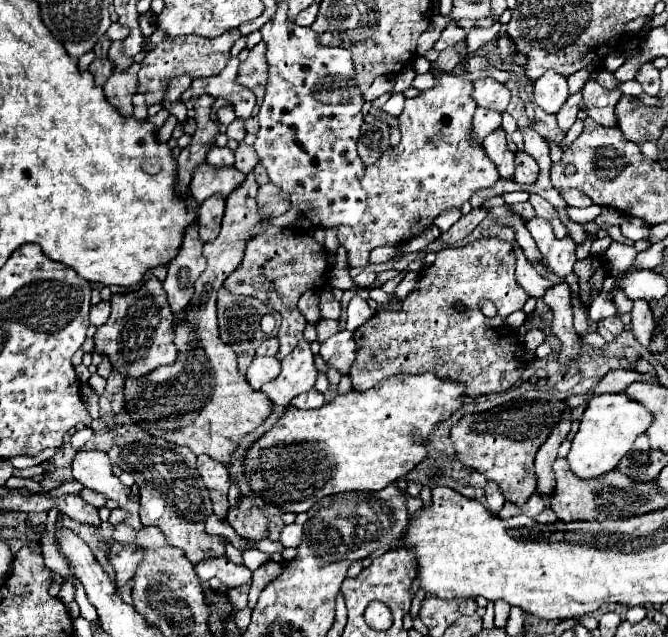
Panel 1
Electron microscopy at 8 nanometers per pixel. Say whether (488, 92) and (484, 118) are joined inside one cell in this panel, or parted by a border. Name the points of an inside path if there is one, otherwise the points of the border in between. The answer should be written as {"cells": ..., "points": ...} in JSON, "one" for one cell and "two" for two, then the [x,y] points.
{"cells":"two","points":[[478,106],[482,108],[489,108],[498,111],[499,113],[502,113]]}

